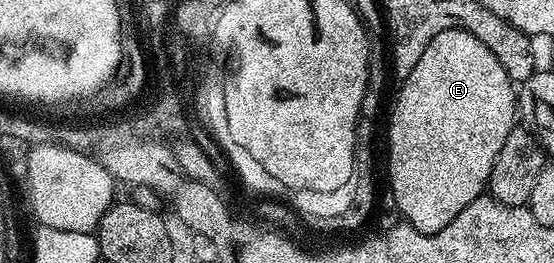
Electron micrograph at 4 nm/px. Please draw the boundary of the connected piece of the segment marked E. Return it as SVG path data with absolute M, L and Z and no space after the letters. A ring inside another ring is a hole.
M453 28L436 34L436 38L432 38L432 42L428 42L428 46L424 46L424 54L420 54L420 58L416 58L416 66L412 66L412 74L408 74L408 78L401 81L400 87L402 89L398 92L398 101L395 102L394 109L390 112L390 184L388 184L388 191L396 196L396 202L393 207L402 215L399 217L405 223L410 224L424 234L436 234L440 230L444 230L444 226L448 226L448 222L452 222L452 218L456 218L456 214L460 214L460 210L464 210L464 206L468 206L468 202L472 202L477 196L481 196L487 191L490 175L492 174L492 166L496 162L496 154L500 154L500 149L504 147L504 142L508 142L508 134L516 126L516 120L514 120L514 112L516 116L516 84L515 81L508 78L504 66L500 66L500 58L496 58L496 54L492 54L492 50L488 50L488 46L484 46L484 42L480 42L480 38L476 38L476 34L468 34L468 30Z

